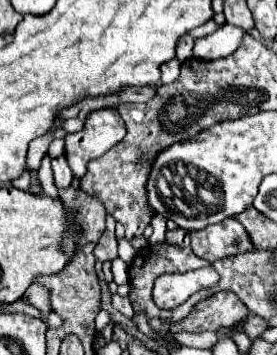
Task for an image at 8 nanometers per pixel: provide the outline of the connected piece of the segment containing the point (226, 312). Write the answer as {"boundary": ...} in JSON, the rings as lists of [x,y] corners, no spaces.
{"boundary":[[[217,292],[193,306],[191,314],[171,324],[171,332],[217,332],[245,320],[249,310],[233,292]]]}

